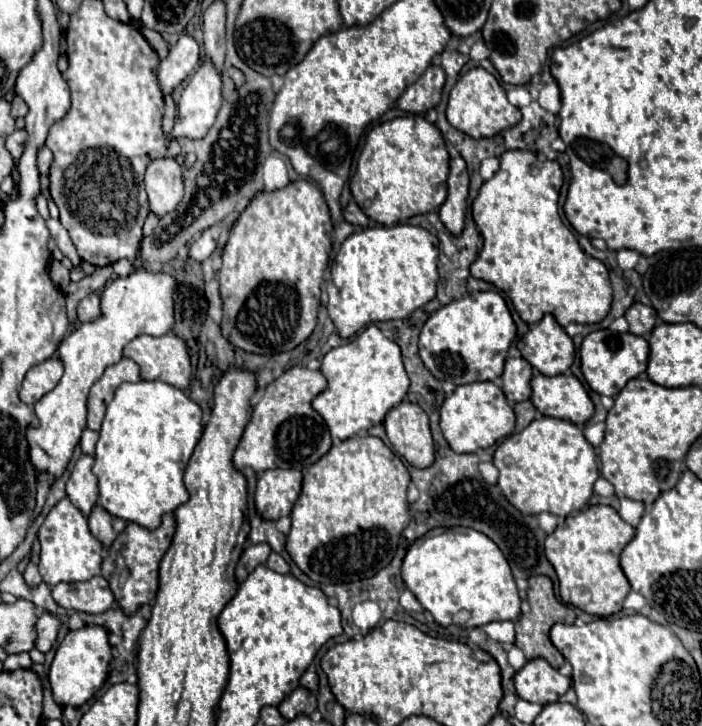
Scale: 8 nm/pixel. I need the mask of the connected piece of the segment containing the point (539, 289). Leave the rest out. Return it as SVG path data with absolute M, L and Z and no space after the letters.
M507 150L499 158L501 168L495 176L483 182L479 196L473 200L473 220L483 236L483 248L477 260L471 264L471 276L491 282L503 290L517 314L529 326L537 324L545 314L553 314L555 320L565 328L571 322L595 324L601 322L611 308L611 284L609 272L603 262L587 256L573 232L561 222L559 215L559 190L563 184L563 172L557 162L539 158L529 150Z

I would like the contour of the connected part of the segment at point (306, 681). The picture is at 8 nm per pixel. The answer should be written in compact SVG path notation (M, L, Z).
M305 670L303 676L301 676L301 680L299 680L299 684L301 684L303 688L311 690L311 692L317 692L317 684L319 684L319 680L317 680L315 670Z

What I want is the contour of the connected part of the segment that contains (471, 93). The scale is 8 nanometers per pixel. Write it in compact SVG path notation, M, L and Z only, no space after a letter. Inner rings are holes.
M473 68L457 80L449 94L447 120L453 128L469 134L471 138L489 138L499 134L501 130L515 126L521 120L521 112L519 108L509 104L505 90L493 74L489 74L483 68Z

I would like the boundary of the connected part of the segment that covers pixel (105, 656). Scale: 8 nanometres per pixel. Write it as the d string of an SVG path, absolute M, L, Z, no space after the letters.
M83 626L81 630L69 632L59 644L55 658L49 668L49 684L53 692L53 700L61 706L79 708L85 704L105 682L107 668L111 662L111 646L107 642L107 630L101 626Z

